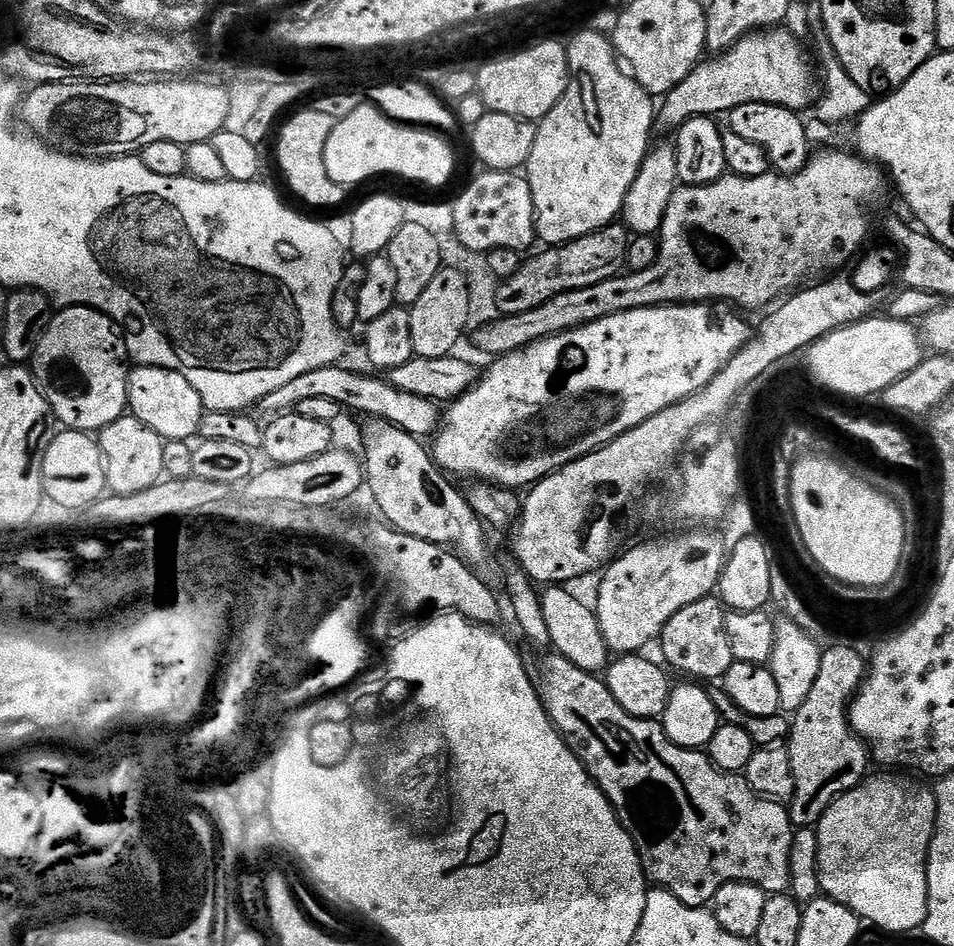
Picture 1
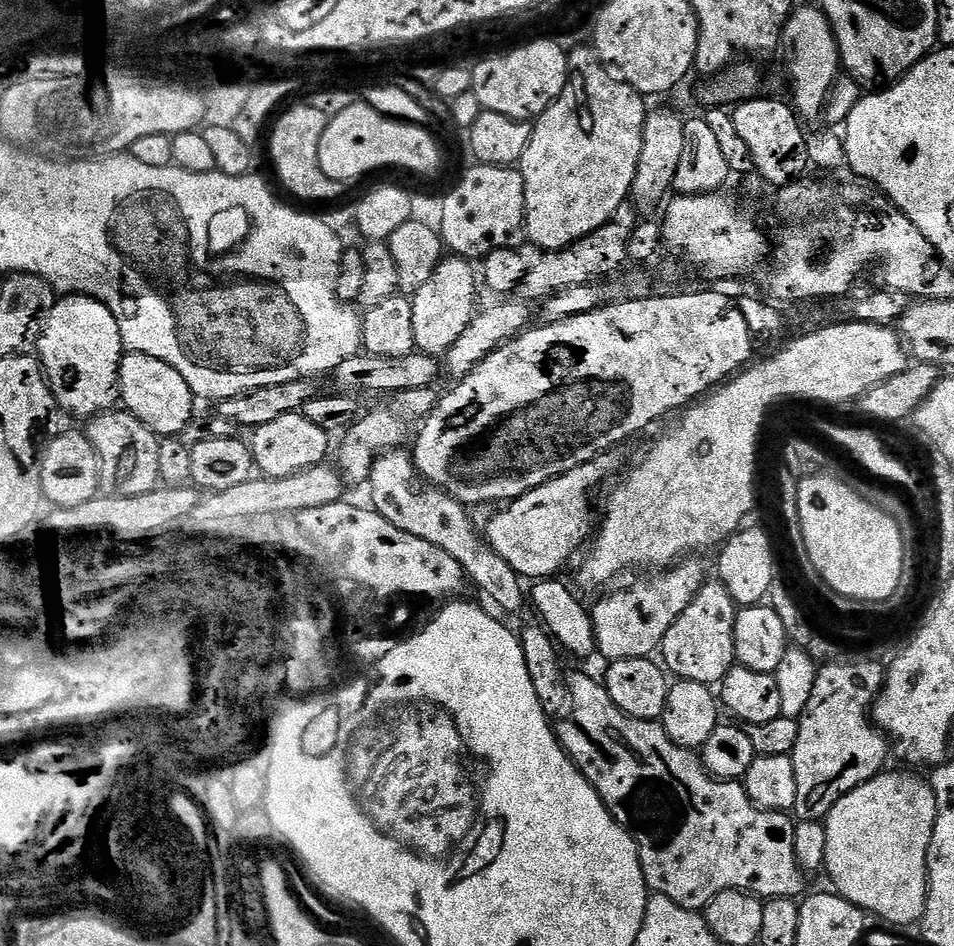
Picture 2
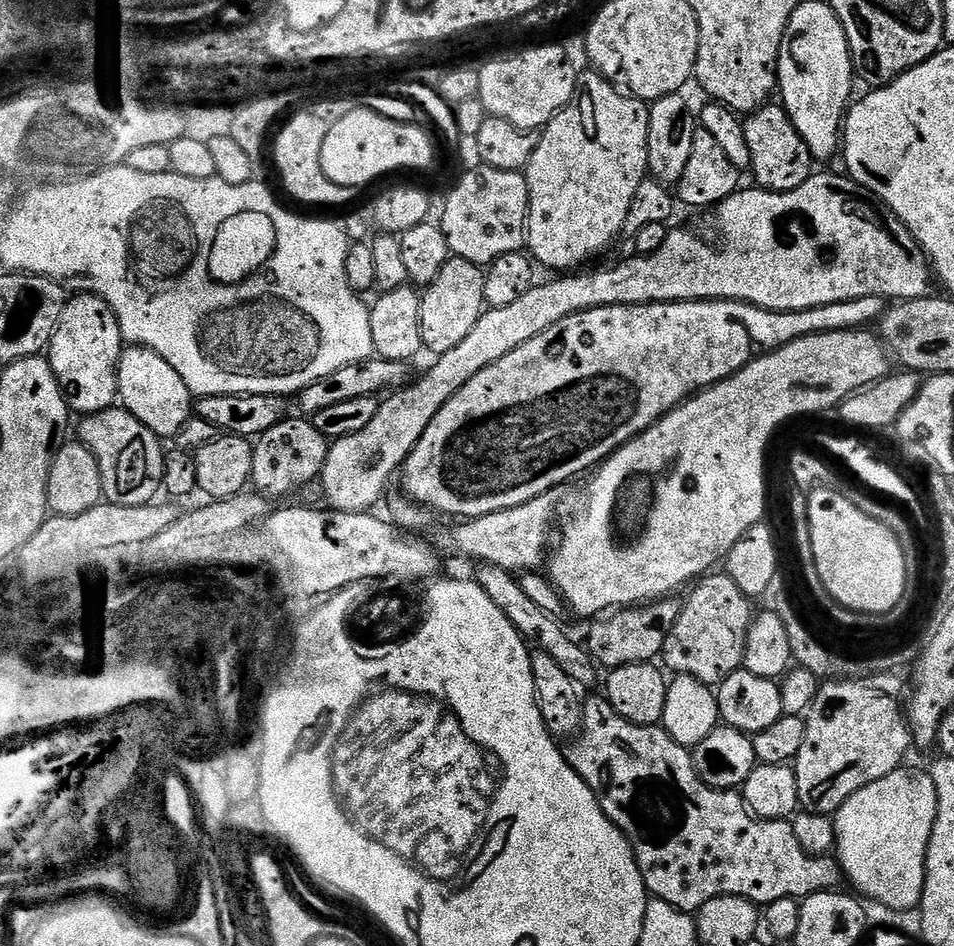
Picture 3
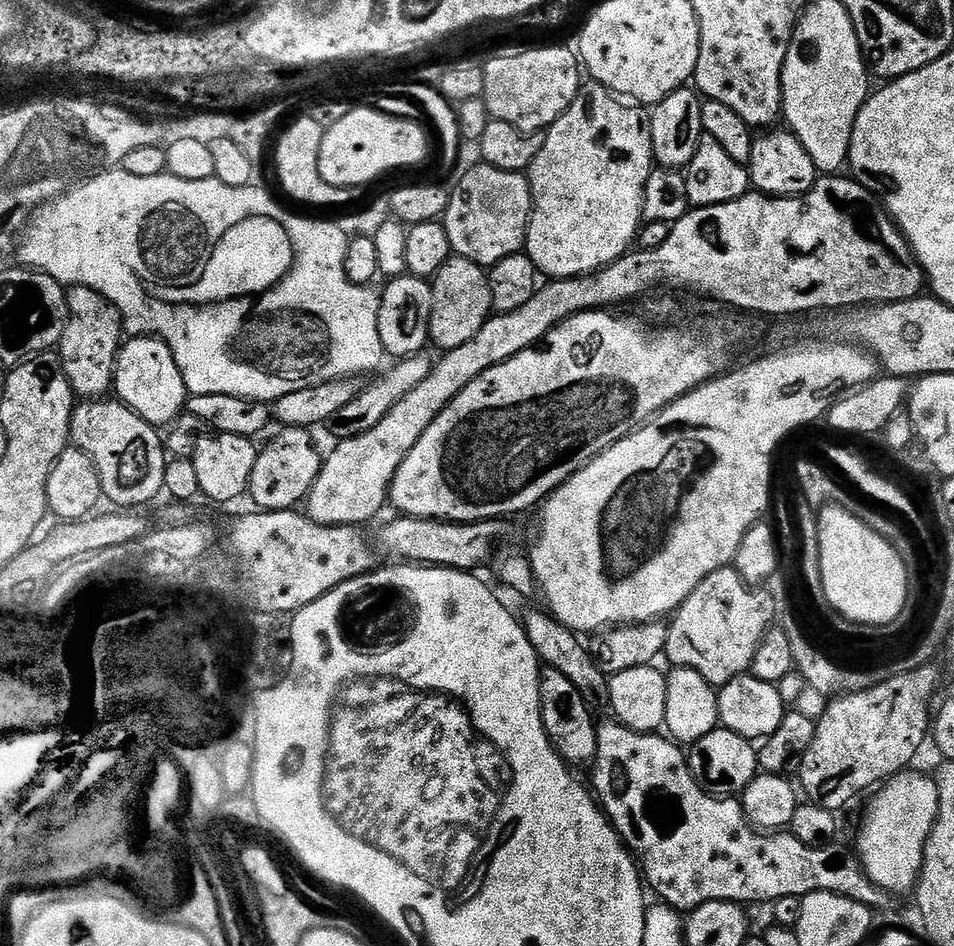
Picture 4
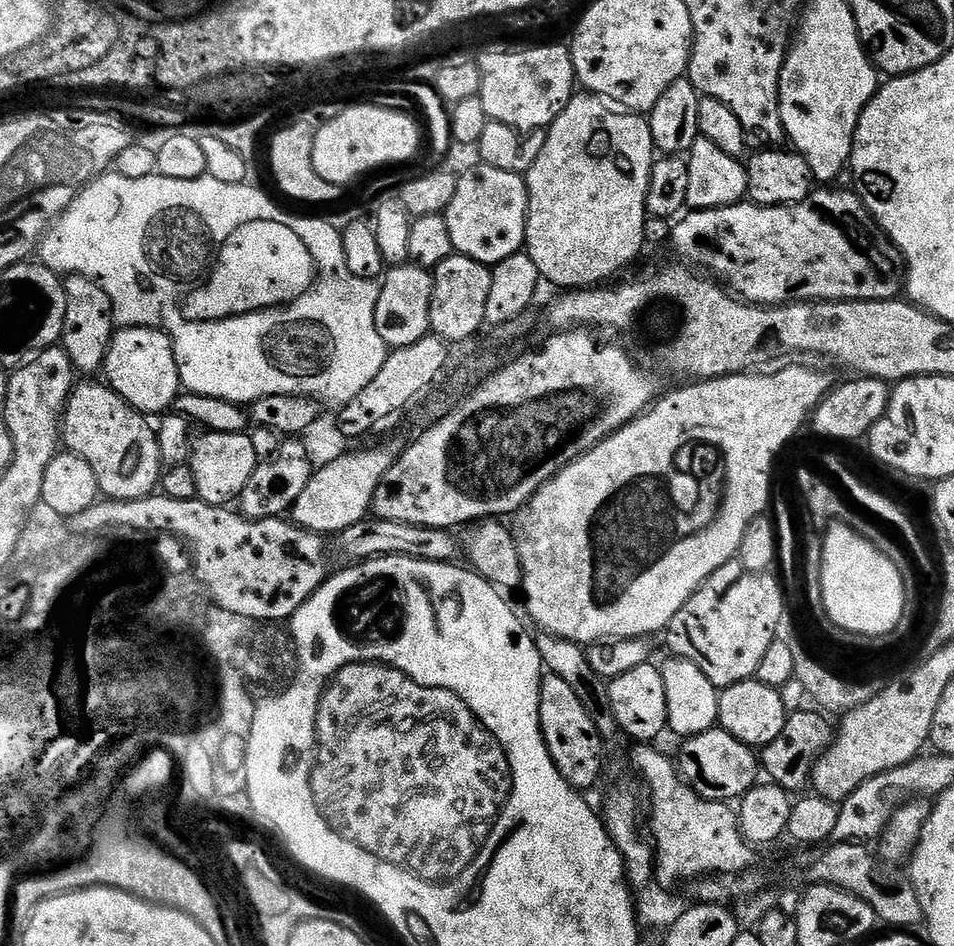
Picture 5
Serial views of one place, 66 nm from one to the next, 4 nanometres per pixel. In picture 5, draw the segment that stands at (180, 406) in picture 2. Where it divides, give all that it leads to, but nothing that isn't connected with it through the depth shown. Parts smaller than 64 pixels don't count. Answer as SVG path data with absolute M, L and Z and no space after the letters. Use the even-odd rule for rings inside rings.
M120 328L113 335L112 345L108 347L102 372L108 375L108 387L113 388L137 412L167 413L182 392L172 340L158 328Z

